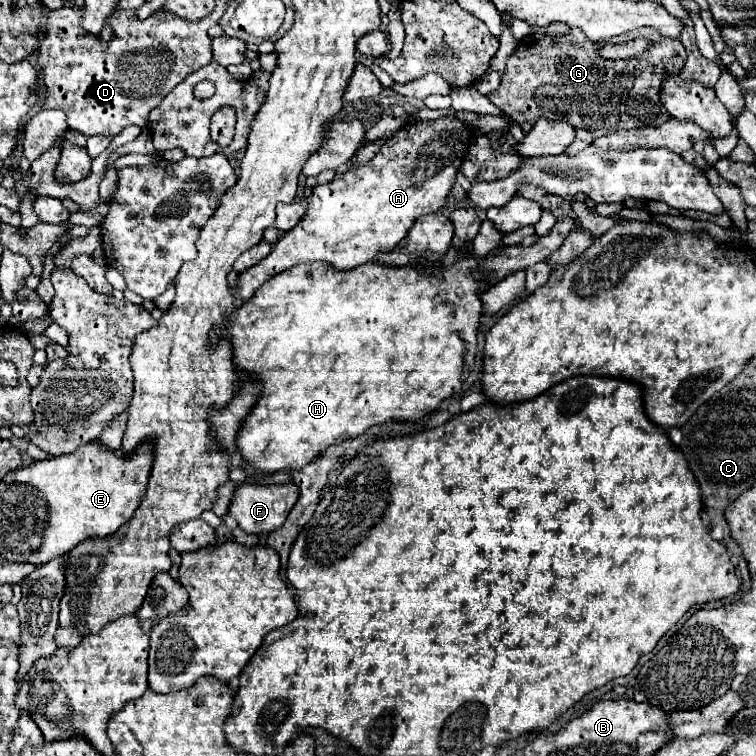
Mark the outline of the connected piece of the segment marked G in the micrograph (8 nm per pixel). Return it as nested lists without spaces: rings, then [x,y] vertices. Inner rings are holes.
[[[571,28],[563,36],[529,34],[509,56],[501,86],[489,94],[489,100],[519,124],[535,124],[539,118],[569,120],[569,124],[591,132],[595,138],[623,128],[663,124],[669,120],[669,114],[657,102],[657,92],[665,80],[663,70],[665,66],[681,70],[687,52],[679,40],[651,36],[649,42],[651,46],[639,56],[605,60],[597,56],[599,44],[585,40],[579,28]]]

